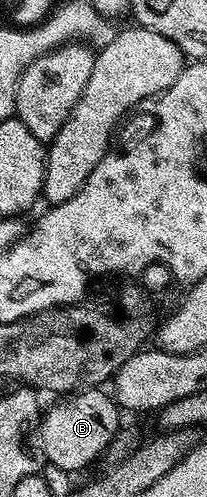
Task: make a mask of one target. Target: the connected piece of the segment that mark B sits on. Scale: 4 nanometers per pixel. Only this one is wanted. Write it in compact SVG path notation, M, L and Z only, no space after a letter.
M101 387L84 388L81 392L63 395L51 408L45 409L40 421L40 443L46 463L77 474L81 468L97 461L112 442L120 427L120 409L111 393Z

